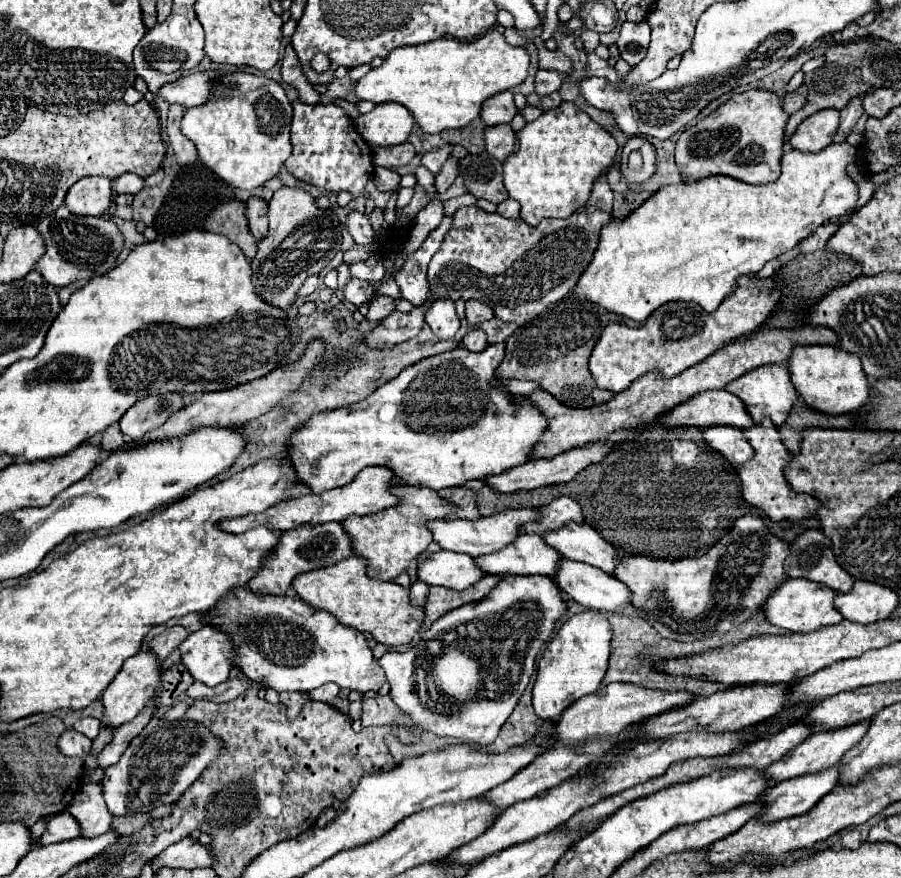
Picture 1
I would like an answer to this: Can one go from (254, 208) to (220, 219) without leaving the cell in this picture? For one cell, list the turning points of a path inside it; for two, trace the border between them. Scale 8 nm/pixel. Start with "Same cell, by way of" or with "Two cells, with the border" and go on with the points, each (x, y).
Two cells, with the border (244, 203), (244, 213), (251, 234), (253, 234), (253, 236), (258, 241)

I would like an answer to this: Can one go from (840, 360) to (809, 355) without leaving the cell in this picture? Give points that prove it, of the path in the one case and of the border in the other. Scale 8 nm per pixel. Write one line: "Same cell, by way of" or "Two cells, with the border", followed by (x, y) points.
Same cell, by way of (819, 359)

